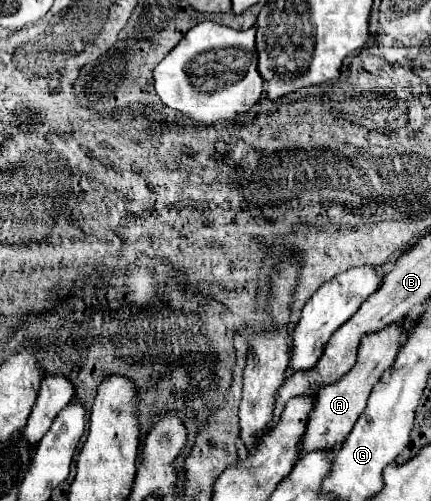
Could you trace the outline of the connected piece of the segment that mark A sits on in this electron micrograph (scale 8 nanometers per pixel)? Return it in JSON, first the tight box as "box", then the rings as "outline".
{"box":[300,321,404,451],"outline":[[[398,321],[376,333],[368,333],[362,337],[356,365],[342,379],[318,391],[316,405],[308,415],[308,429],[306,429],[304,441],[300,445],[302,451],[312,451],[318,447],[334,447],[334,445],[340,445],[342,439],[346,439],[346,435],[352,431],[354,423],[358,421],[360,413],[364,411],[374,383],[378,383],[382,373],[390,367],[390,363],[394,363],[396,353],[400,349],[402,335],[404,335],[404,321]]]}

